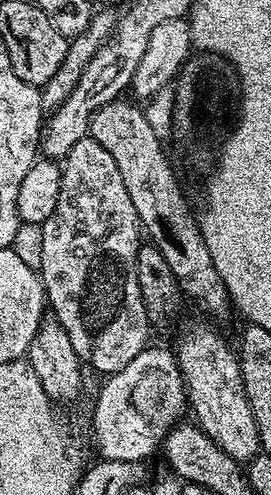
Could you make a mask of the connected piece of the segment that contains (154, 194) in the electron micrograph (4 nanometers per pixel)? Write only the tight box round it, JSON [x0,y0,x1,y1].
[89,97,232,319]

